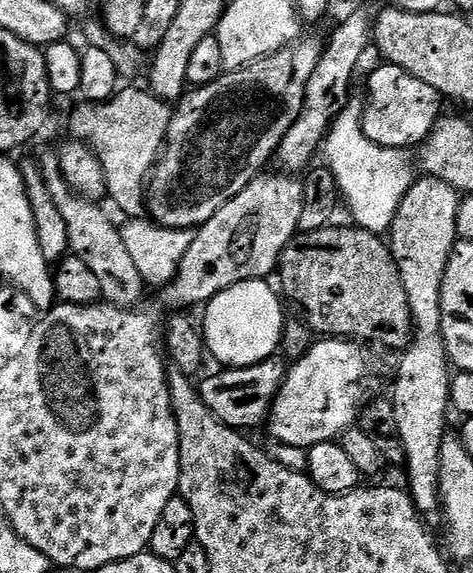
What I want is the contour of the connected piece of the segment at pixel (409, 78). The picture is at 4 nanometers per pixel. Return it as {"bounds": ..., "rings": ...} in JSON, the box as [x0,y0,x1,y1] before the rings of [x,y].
{"bounds":[362,64,444,150],"rings":[[[381,64],[370,74],[370,91],[364,94],[365,106],[362,114],[362,128],[370,141],[390,149],[406,150],[414,146],[421,147],[428,135],[434,131],[434,125],[443,117],[444,99],[416,76],[404,68]]]}

